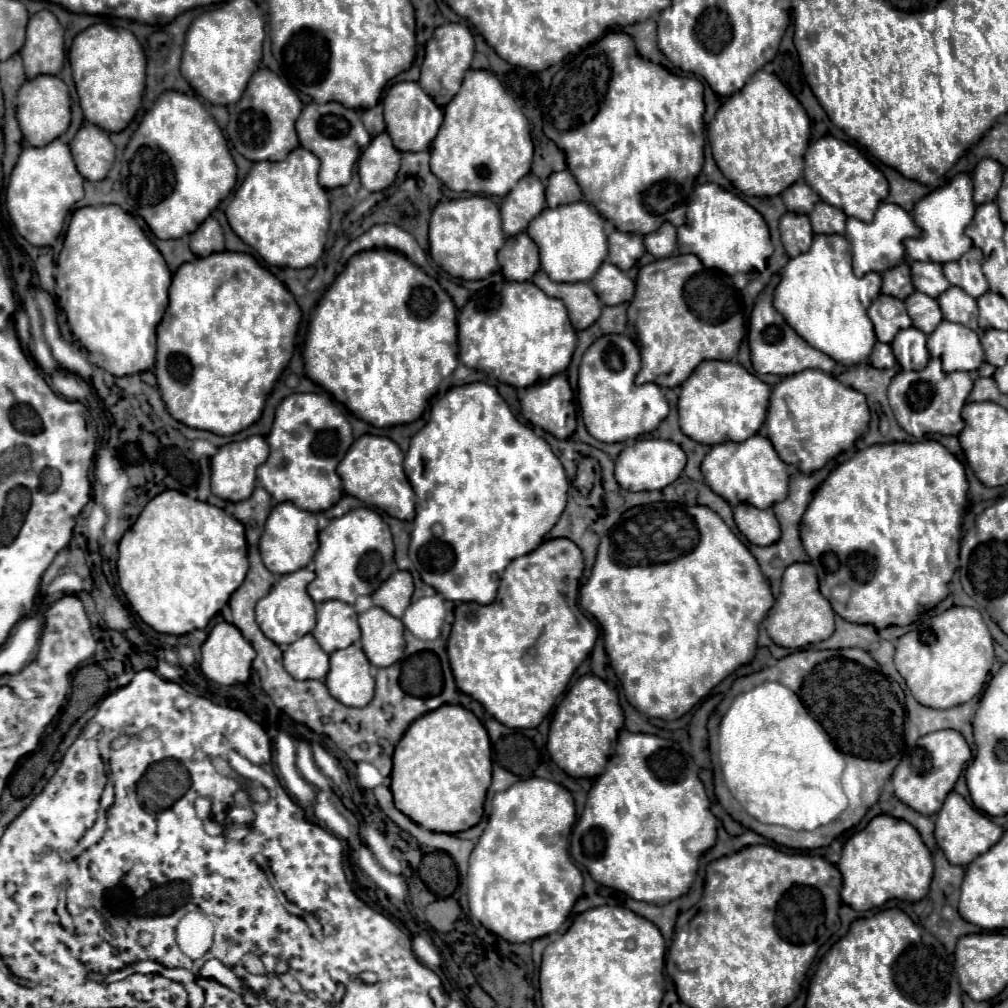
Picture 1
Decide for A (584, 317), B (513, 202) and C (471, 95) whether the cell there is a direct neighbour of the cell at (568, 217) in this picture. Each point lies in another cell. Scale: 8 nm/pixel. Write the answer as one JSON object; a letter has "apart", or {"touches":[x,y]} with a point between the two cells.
{"A":{"touches":[560,281]},"B":{"touches":[534,218]},"C":"apart"}

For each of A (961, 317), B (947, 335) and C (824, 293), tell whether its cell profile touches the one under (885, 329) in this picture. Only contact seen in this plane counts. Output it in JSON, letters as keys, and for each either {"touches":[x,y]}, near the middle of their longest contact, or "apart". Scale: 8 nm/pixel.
{"A":"apart","B":"apart","C":{"touches":[871,319]}}

